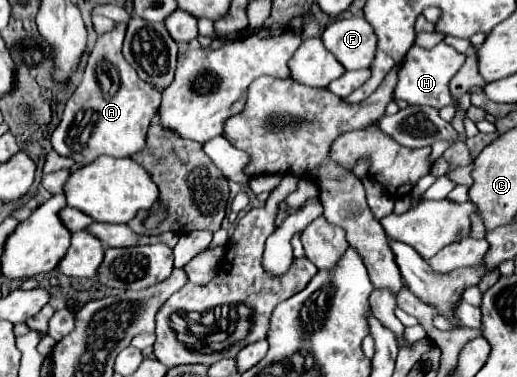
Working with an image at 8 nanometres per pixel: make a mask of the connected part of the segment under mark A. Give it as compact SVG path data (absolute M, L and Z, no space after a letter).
M117 24L113 32L99 36L97 46L89 54L81 84L69 98L63 118L51 134L53 150L61 156L73 158L81 166L91 164L103 154L131 156L143 150L149 122L159 110L161 92L143 82L121 54L123 36L125 24Z

